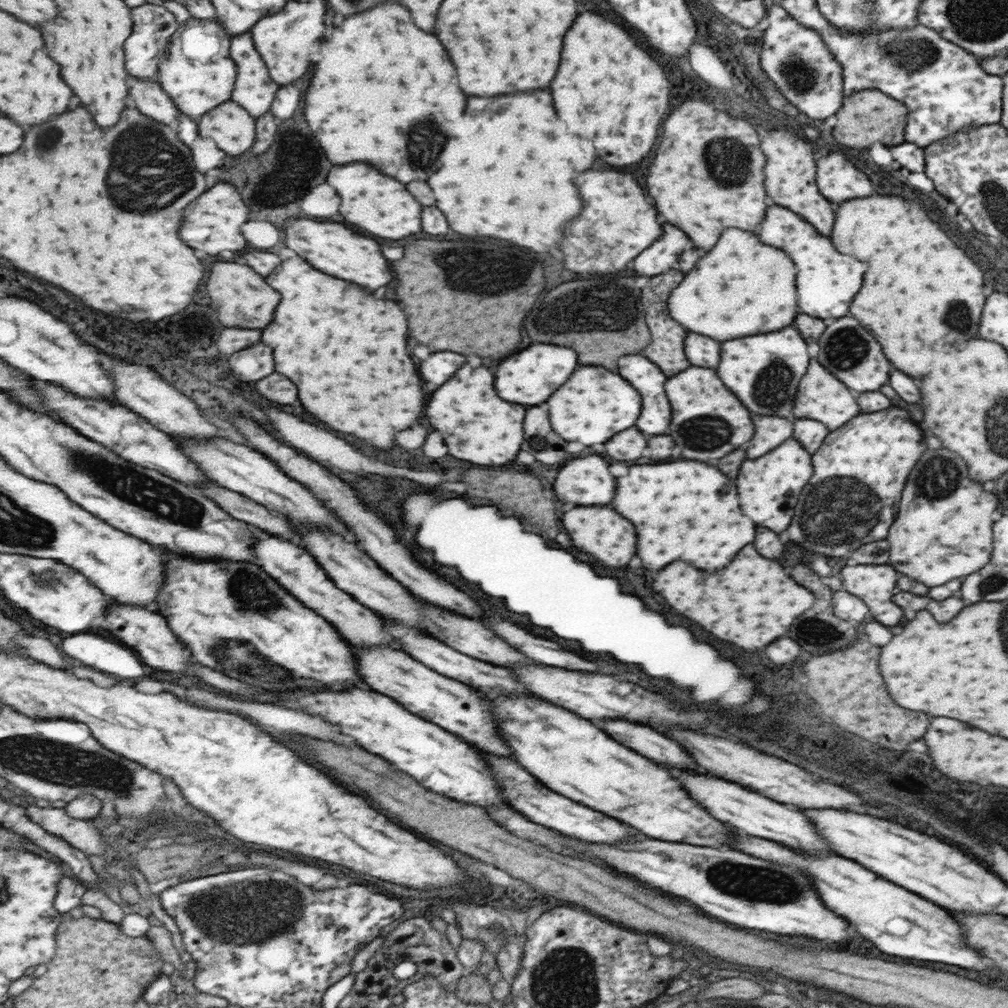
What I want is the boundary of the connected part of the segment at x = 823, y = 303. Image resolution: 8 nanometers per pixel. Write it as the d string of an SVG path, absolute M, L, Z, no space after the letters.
M781 206L769 208L769 220L761 224L759 236L761 240L765 240L765 244L781 248L791 258L797 270L795 286L797 286L799 312L815 316L819 320L841 318L847 314L851 298L861 288L861 278L863 278L867 264L855 260L853 256L835 252L831 242L825 236L819 236L811 224L803 222L799 216L795 216L793 212Z

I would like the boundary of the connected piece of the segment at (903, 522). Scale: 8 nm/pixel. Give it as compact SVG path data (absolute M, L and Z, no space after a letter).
M945 448L929 450L921 456L921 464L913 468L909 484L905 484L901 512L897 512L897 524L893 524L893 532L889 532L889 564L893 564L897 572L925 584L927 588L969 576L987 564L989 554L993 552L993 522L1001 520L1001 516L1005 516L1005 510L999 506L997 492L989 492L985 484L971 480L967 464L963 464L955 452Z

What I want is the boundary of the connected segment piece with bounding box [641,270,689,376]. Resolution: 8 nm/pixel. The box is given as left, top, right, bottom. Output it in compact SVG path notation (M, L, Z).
M669 270L669 272L665 272L665 274L653 276L653 278L649 278L649 282L647 282L647 286L645 286L645 290L647 290L647 292L643 292L645 298L641 298L641 300L645 300L645 302L649 302L649 304L645 304L645 306L649 308L649 328L651 328L651 332L653 332L653 344L649 344L649 348L643 348L643 350L641 350L641 356L649 356L649 360L653 360L653 364L655 364L657 368L665 368L665 374L667 374L667 376L675 376L677 372L681 372L681 370L685 370L685 368L689 366L689 362L685 360L685 354L683 354L685 330L681 328L681 324L677 324L677 322L673 320L673 316L669 316L671 312L669 312L669 308L667 308L667 302L671 300L669 292L681 282L681 278L683 278L683 274L677 272L677 270Z

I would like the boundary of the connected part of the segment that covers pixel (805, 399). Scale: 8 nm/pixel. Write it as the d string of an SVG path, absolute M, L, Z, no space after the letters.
M813 358L813 364L809 364L809 376L801 380L797 418L813 418L829 430L835 430L857 414L859 408L849 390Z

